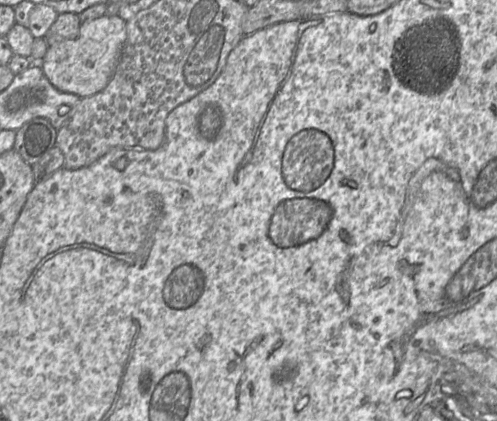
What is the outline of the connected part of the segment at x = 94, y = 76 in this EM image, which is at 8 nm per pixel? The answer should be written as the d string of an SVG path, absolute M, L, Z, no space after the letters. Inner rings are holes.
M118 15L82 22L76 38L50 45L39 63L51 84L61 92L85 98L101 92L110 82L122 54L127 26Z

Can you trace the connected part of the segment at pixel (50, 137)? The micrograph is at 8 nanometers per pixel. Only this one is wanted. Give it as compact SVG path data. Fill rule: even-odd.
M34 118L16 131L14 149L32 166L55 146L57 132L47 119Z

